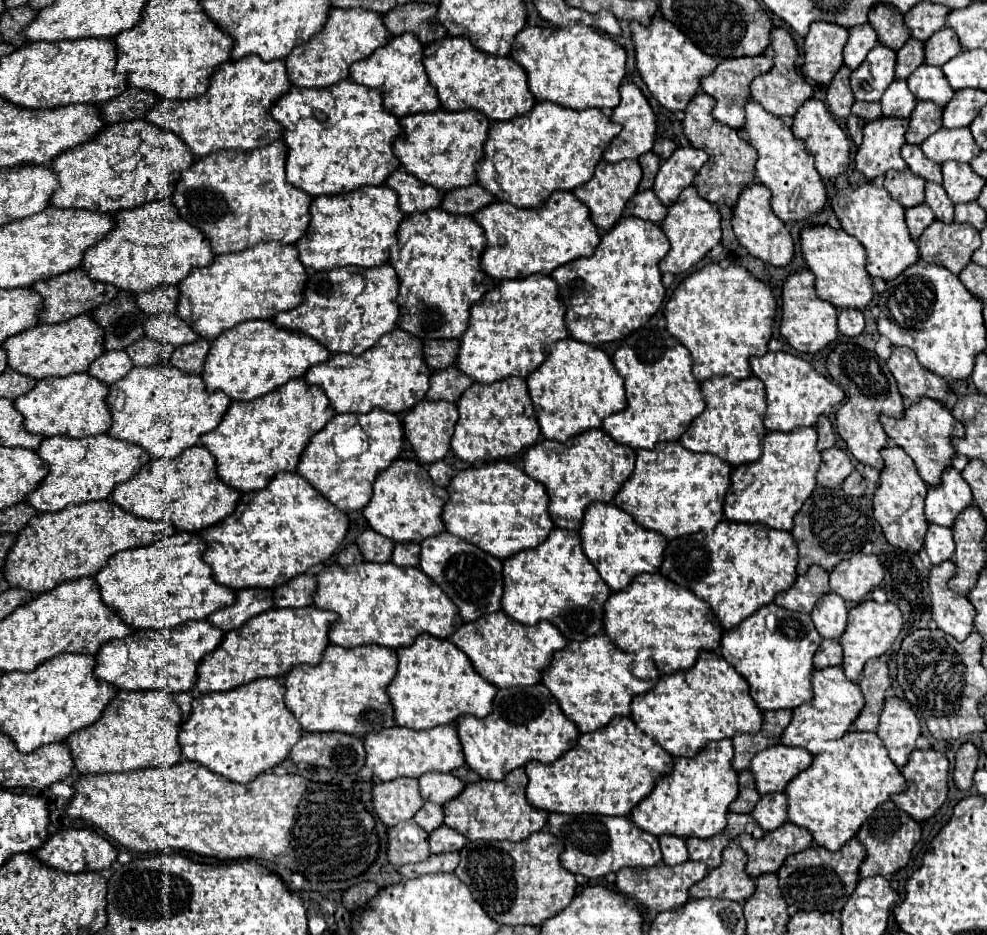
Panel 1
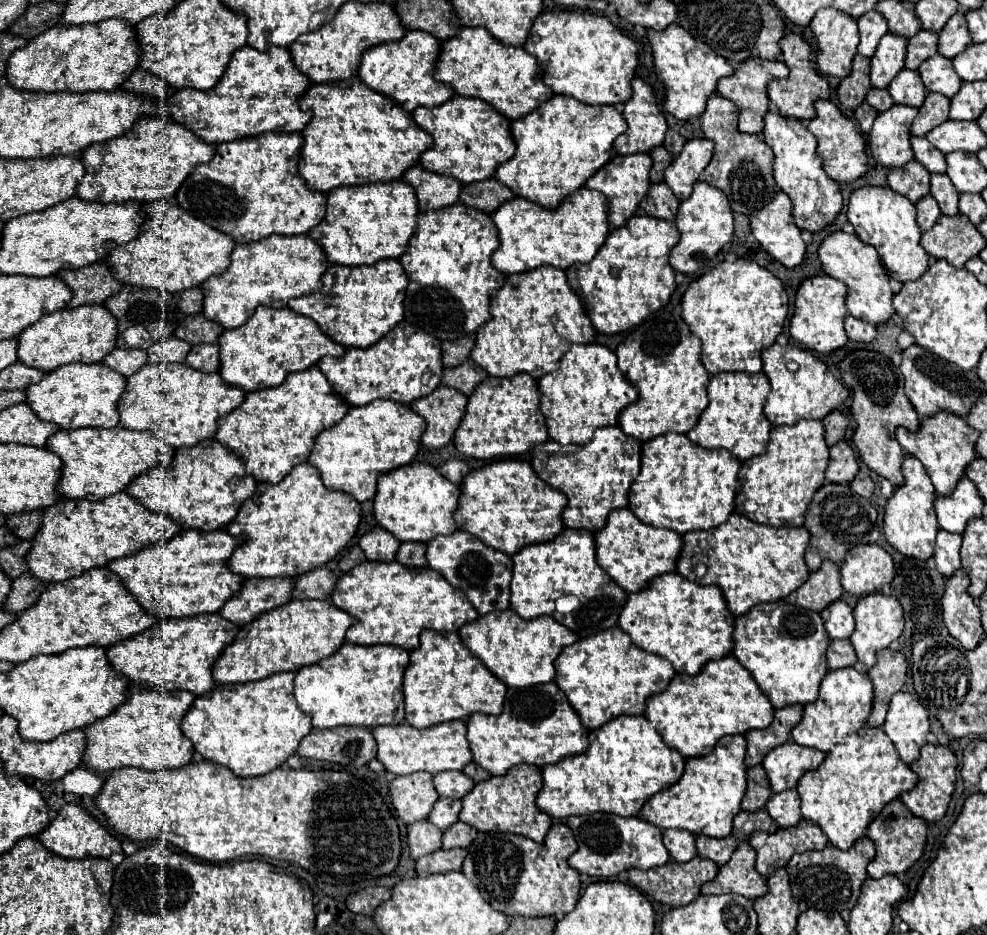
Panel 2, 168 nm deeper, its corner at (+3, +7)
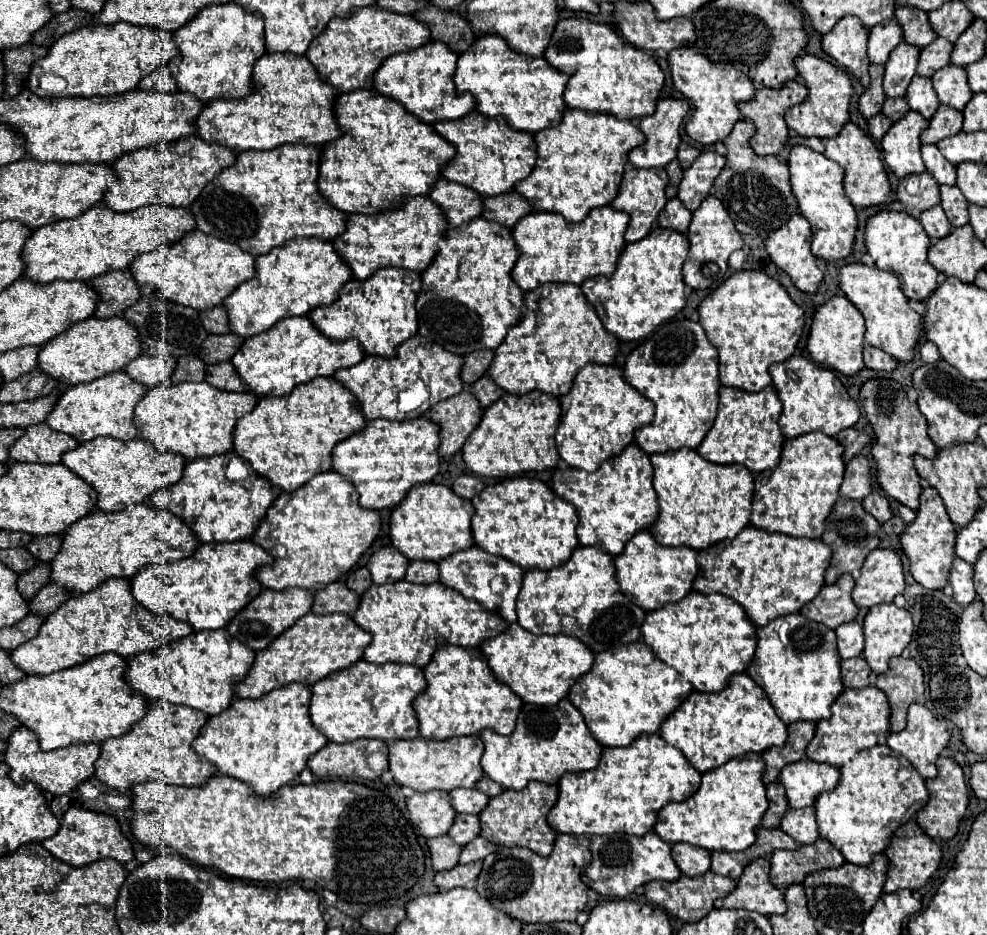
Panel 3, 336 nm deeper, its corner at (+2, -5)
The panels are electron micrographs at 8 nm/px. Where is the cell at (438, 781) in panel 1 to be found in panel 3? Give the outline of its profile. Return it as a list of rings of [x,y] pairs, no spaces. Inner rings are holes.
[[[456,788],[450,792],[450,800],[452,800],[452,806],[456,808],[456,812],[464,812],[464,814],[480,814],[488,802],[490,802],[490,796],[476,790],[476,788],[470,788],[470,790],[464,790],[464,788]]]

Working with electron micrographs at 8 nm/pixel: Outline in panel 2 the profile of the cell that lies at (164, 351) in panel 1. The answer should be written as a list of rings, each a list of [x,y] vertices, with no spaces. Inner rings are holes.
[[[177,338],[159,340],[147,350],[149,352],[149,362],[183,362],[189,348],[191,346],[187,342],[177,340]]]

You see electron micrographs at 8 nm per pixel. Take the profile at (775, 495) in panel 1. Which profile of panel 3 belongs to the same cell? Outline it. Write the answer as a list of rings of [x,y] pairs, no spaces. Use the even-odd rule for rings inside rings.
[[[822,432],[802,434],[784,442],[782,460],[774,470],[756,474],[756,492],[752,500],[752,526],[764,532],[780,532],[788,536],[820,538],[846,472],[842,460],[844,446]]]

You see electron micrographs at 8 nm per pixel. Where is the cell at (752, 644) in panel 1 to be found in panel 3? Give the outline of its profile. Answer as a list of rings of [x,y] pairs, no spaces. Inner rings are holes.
[[[790,614],[772,620],[764,628],[758,628],[758,648],[754,662],[748,668],[748,676],[768,694],[776,714],[786,724],[800,720],[820,722],[828,720],[830,706],[844,692],[840,660],[834,630],[808,620],[802,614]]]

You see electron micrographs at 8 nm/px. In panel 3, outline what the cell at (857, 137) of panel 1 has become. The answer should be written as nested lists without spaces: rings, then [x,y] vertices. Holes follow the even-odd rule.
[[[878,114],[876,118],[870,118],[868,120],[868,132],[876,140],[880,140],[888,132],[890,126],[892,126],[892,120],[888,120],[884,114]]]

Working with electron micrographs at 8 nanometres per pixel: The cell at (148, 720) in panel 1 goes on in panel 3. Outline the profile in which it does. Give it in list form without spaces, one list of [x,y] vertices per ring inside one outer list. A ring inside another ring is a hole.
[[[150,700],[146,716],[136,722],[128,734],[102,742],[102,752],[96,760],[96,778],[118,790],[130,790],[134,784],[150,780],[172,786],[206,784],[216,774],[216,768],[192,750],[192,742],[206,722],[208,716],[200,710],[164,700]]]

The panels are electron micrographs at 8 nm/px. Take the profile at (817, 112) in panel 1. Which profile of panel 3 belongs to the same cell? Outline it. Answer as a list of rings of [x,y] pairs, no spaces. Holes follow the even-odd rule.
[[[850,122],[842,128],[842,132],[836,138],[826,138],[822,142],[826,146],[824,156],[838,162],[846,170],[844,188],[846,188],[846,196],[850,198],[852,204],[856,204],[858,208],[870,208],[870,206],[880,206],[880,204],[892,202],[890,194],[894,196],[894,190],[890,186],[884,162],[880,158],[880,148],[866,132],[862,132],[856,124]]]

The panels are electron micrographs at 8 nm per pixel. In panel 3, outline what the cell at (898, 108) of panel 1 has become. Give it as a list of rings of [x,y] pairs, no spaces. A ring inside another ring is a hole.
[[[914,76],[912,78],[912,82],[908,86],[908,92],[906,92],[906,102],[910,104],[910,110],[920,112],[928,120],[940,106],[938,96],[932,88],[932,80],[926,78],[926,76]]]

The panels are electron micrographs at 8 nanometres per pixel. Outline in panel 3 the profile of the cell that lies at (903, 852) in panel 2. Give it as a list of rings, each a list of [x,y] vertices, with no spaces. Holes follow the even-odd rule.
[[[910,820],[904,824],[904,838],[894,836],[892,844],[886,850],[886,856],[890,860],[890,870],[884,884],[884,892],[896,892],[900,888],[916,890],[916,888],[922,888],[938,870],[942,860],[942,850],[914,820]]]

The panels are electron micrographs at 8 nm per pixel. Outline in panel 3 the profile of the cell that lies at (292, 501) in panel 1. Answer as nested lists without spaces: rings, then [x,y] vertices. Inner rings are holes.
[[[334,470],[320,472],[292,494],[280,494],[268,508],[266,518],[260,522],[252,536],[252,542],[260,544],[276,558],[274,564],[260,568],[256,576],[262,586],[272,590],[320,590],[336,582],[358,564],[362,554],[376,540],[380,528],[380,514],[358,504],[358,492],[352,480],[342,478]],[[280,546],[284,546],[284,556],[278,558]]]

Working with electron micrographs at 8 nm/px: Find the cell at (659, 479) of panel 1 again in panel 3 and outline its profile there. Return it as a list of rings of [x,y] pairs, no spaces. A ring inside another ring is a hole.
[[[682,448],[666,454],[652,454],[650,456],[654,466],[654,490],[658,494],[658,506],[660,516],[650,526],[650,534],[656,538],[656,542],[664,546],[688,546],[694,550],[704,550],[720,540],[732,540],[736,538],[748,524],[750,504],[752,504],[752,490],[754,490],[754,474],[744,466],[732,466],[732,464],[714,464],[704,460],[696,450]]]

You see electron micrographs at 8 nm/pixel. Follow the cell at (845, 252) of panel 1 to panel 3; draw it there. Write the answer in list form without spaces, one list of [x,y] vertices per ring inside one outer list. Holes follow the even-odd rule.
[[[846,264],[840,268],[840,288],[848,300],[866,318],[866,342],[874,348],[884,350],[898,362],[914,360],[914,346],[924,336],[922,316],[910,310],[908,298],[900,290],[900,280],[892,272],[868,268],[866,264]]]

